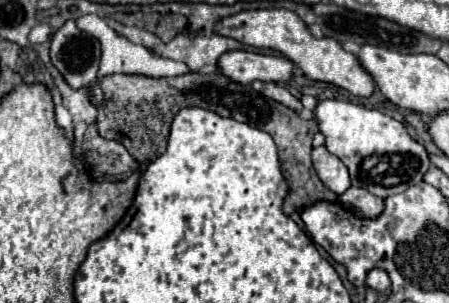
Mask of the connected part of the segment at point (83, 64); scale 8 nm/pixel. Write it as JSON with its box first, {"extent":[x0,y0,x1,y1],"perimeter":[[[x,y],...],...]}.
{"extent":[52,22,100,90],"perimeter":[[[66,22],[52,38],[52,64],[60,70],[70,88],[78,90],[96,80],[100,66],[100,46],[96,38],[78,30],[76,22]]]}

